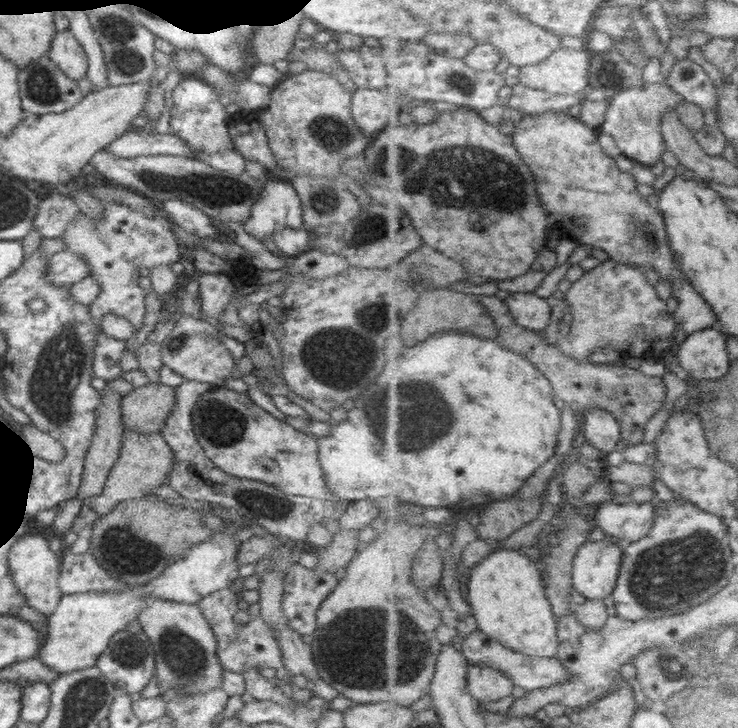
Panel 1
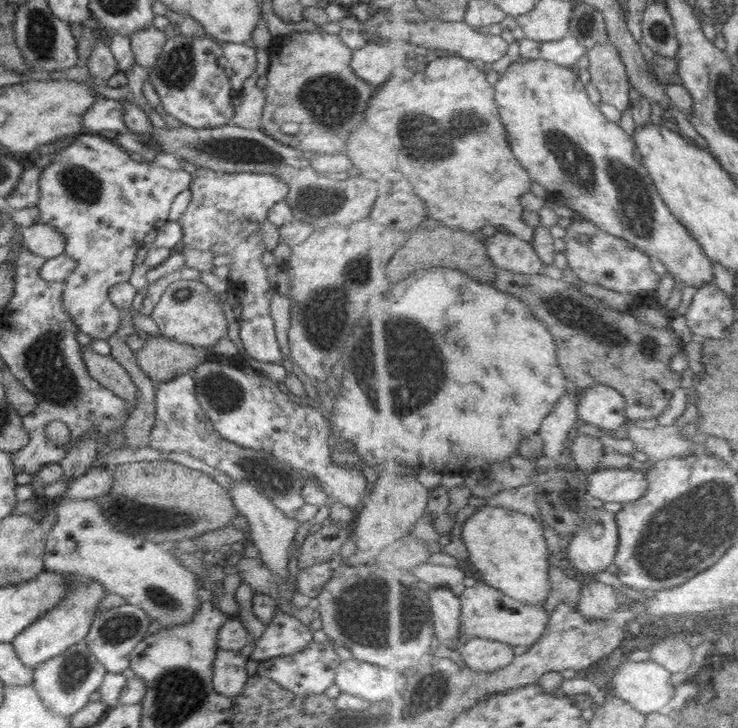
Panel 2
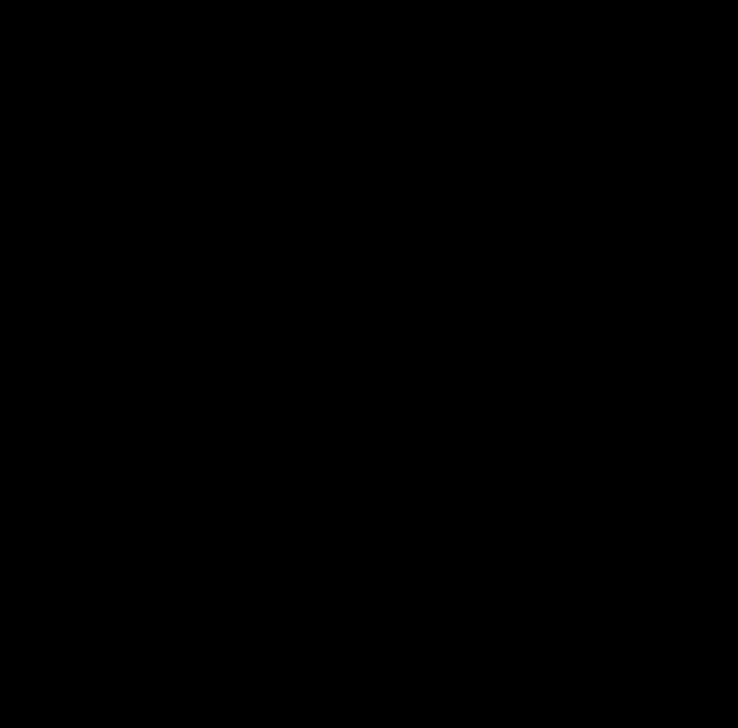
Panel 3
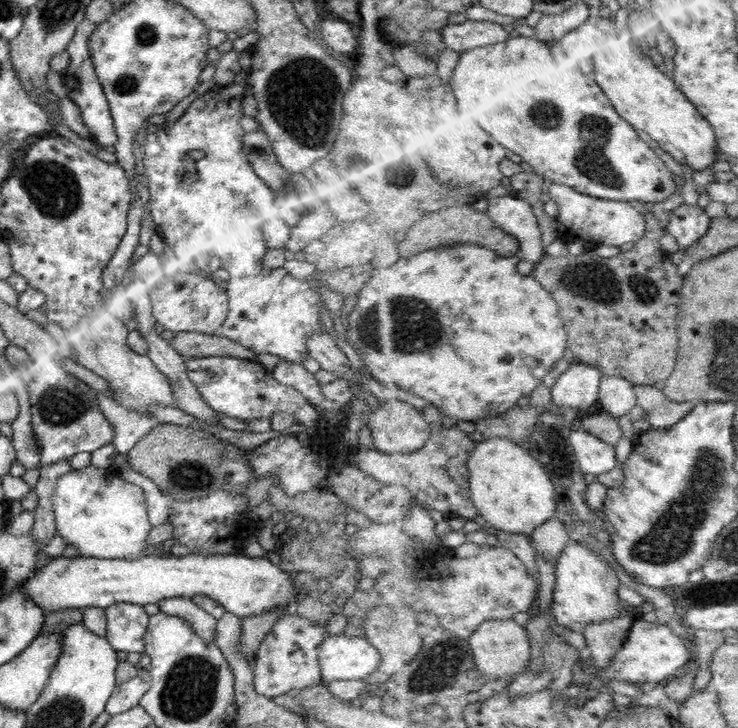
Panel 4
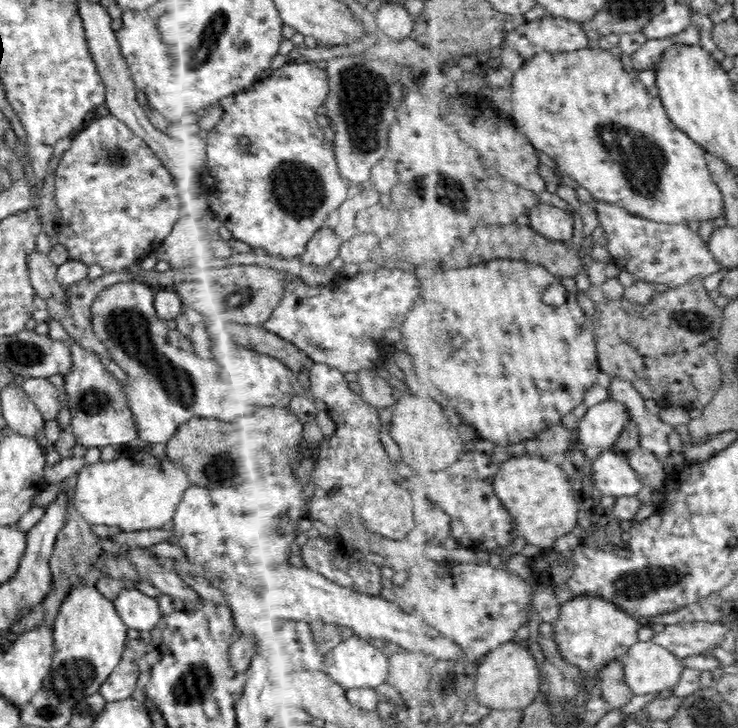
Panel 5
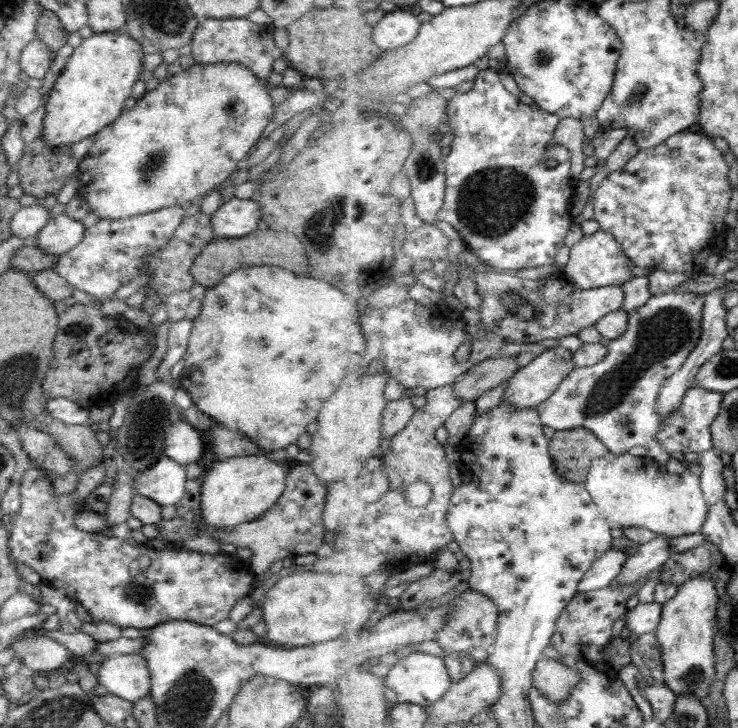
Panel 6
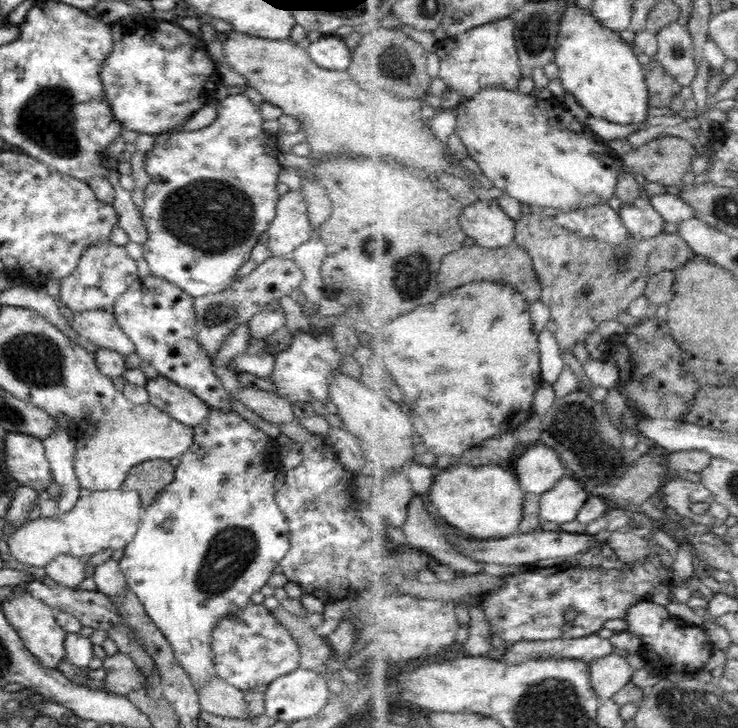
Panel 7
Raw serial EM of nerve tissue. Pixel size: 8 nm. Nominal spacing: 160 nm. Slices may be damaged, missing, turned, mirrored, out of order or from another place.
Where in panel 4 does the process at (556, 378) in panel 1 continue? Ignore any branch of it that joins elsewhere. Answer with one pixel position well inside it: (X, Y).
(622, 312)

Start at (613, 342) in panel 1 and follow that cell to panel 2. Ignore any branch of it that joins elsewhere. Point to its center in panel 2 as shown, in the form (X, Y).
(611, 262)

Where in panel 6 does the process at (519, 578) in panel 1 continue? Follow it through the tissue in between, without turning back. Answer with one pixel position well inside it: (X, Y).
(239, 489)

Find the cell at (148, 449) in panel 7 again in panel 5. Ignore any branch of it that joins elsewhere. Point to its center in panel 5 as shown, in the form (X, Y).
(166, 386)

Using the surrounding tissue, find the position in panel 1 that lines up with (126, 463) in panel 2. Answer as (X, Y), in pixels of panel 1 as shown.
(130, 499)

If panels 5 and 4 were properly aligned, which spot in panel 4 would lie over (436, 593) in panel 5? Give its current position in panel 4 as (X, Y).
(416, 575)

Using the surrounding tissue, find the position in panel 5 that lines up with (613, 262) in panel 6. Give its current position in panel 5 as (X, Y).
(168, 250)

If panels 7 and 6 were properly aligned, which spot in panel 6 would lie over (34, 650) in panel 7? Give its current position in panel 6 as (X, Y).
(701, 614)

